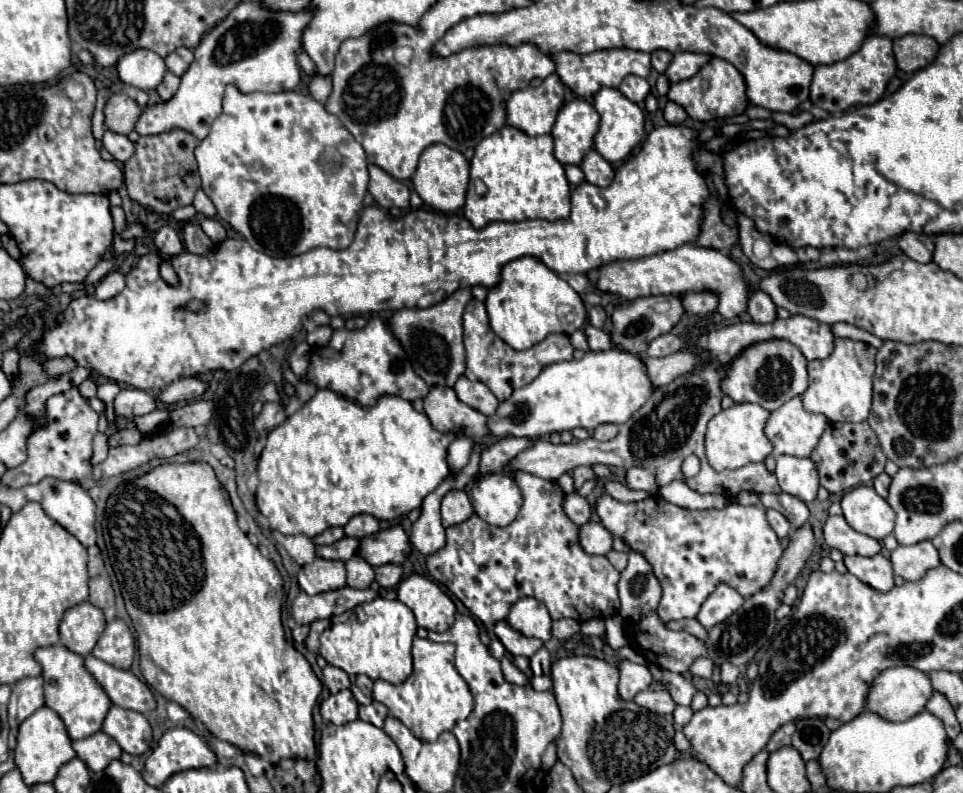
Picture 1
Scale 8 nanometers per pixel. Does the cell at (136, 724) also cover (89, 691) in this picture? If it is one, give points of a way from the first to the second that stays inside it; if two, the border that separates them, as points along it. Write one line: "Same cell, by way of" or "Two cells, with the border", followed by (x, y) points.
Two cells, with the border (101, 730), (103, 721), (105, 720), (105, 717), (107, 716), (107, 713), (109, 712), (109, 709), (111, 708), (112, 704)

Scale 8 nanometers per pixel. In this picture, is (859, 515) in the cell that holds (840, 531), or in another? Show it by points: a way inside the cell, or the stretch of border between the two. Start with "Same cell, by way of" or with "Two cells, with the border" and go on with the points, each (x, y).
Two cells, with the border (842, 516), (855, 531), (882, 542)

